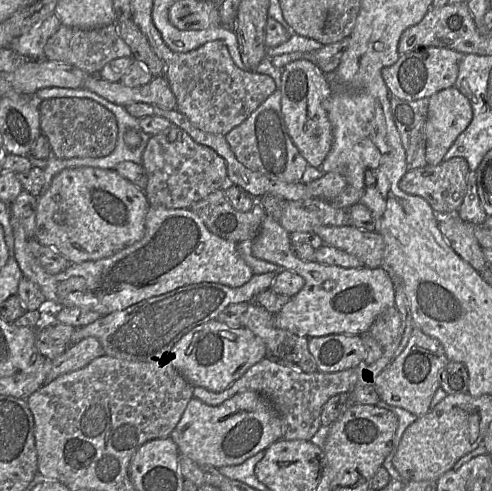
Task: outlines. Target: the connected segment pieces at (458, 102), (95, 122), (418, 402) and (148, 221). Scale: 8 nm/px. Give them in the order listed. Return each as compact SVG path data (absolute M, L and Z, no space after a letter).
M454 86L429 97L424 126L427 165L436 166L444 161L444 155L472 117L470 101Z
M52 98L38 102L41 133L49 140L52 156L59 159L98 158L112 153L118 138L114 115L85 98Z
M414 327L404 350L376 377L376 392L385 403L417 417L424 416L430 411L433 396L440 387L440 373L448 362L440 342Z
M149 206L149 209L148 209L148 211L146 213L146 217L145 217L144 235L139 241L137 241L134 244L118 251L117 253L115 253L107 258L100 259L97 261L87 261L87 262L83 262L83 263L70 264L70 266L65 271L63 271L59 274L55 274L55 275L48 274L39 265L39 263L37 262L36 258L34 257L34 255L32 254L32 252L30 251L30 248L29 248L29 240L34 239L34 238L28 238L26 236L24 229L19 224L19 222L14 217L12 217L12 215L11 215L11 226L12 226L13 236L14 236L14 257L15 257L15 260L18 263L18 266L23 274L23 277L30 280L31 282L33 282L34 284L36 284L39 287L39 289L40 289L41 293L43 294L43 296L45 297L46 301L53 301L53 302L59 304L60 306L62 306L62 308L73 308L73 307L84 308L87 310L97 312L101 316L105 316L105 315L108 315L113 312L124 310L124 309L126 309L136 303L139 303L143 300L146 300L146 299L149 299L152 297L156 297L156 296L160 296L165 293L171 292L175 289L178 289L178 288L181 288L181 287L184 287L187 285L191 285L191 284L209 282L209 283L219 283L219 284L222 284L222 285L225 285L228 287L232 287L232 288L239 287L239 286L242 286L245 283L247 283L254 274L252 272L251 268L239 256L239 254L237 252L237 243L229 241L229 240L225 240L225 239L213 234L213 233L211 233L207 229L207 227L205 226L205 224L203 223L201 218L199 216L197 216L194 212L192 212L189 208L167 209L167 208L163 208L160 206Z

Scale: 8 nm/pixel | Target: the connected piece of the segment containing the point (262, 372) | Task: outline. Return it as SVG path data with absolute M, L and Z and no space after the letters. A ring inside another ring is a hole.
M266 357L250 367L242 377L222 392L193 387L193 397L209 406L218 406L238 393L254 391L264 396L277 411L285 425L284 440L310 441L321 426L320 415L325 403L334 395L354 391L358 375L356 368L336 373L305 373L275 363Z

